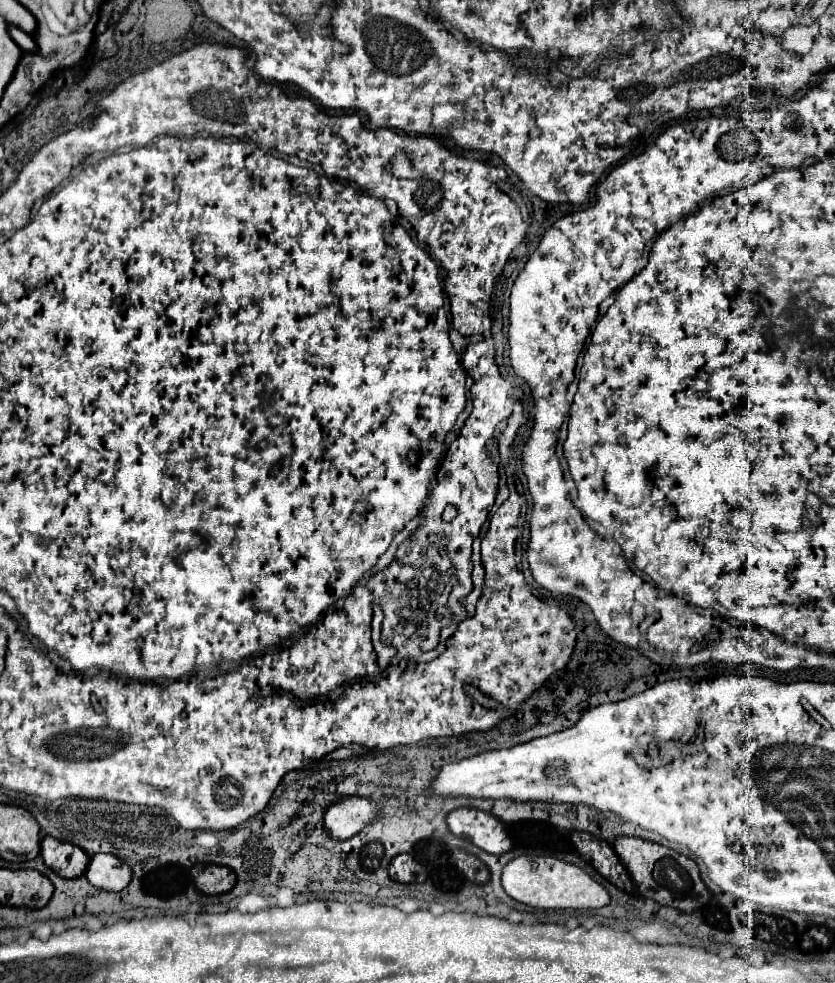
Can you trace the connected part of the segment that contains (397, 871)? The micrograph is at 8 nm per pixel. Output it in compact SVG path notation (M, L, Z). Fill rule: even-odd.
M408 853L396 855L388 865L388 875L398 883L410 883L414 877L414 857Z

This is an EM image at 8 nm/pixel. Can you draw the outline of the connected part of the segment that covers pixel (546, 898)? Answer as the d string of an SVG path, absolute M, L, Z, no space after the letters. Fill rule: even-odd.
M522 855L508 861L502 869L502 887L512 899L536 909L596 909L608 905L610 901L608 891L588 873L556 857Z

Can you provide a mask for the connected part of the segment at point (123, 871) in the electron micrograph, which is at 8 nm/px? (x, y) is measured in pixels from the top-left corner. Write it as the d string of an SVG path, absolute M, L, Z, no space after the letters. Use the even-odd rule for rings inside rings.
M96 853L90 857L86 867L86 879L104 891L122 891L132 877L132 871L126 863L108 853Z

